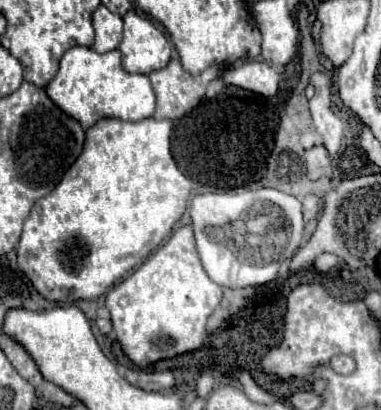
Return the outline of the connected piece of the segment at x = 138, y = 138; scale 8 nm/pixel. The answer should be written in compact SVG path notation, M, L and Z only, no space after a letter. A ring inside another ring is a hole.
M171 59L167 67L149 75L157 95L157 111L153 115L155 119L149 117L141 121L121 121L105 117L87 129L81 155L63 175L61 183L47 197L33 205L29 217L25 219L23 235L17 247L19 269L45 299L97 299L135 265L143 263L171 235L173 225L183 217L191 197L191 181L177 169L171 157L171 119L181 119L187 111L191 111L203 99L209 81L219 75L221 67L217 63L199 75L191 75L181 67L179 59Z

